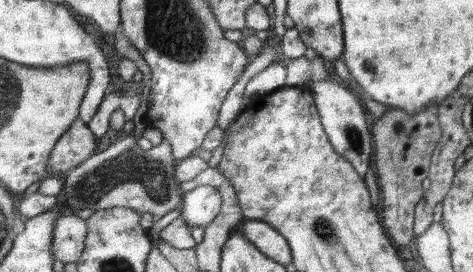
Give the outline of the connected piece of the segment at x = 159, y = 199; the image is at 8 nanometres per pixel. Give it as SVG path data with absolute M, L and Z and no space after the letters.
M133 132L128 133L124 140L108 146L103 152L94 153L76 168L70 169L60 197L66 208L77 211L123 206L135 210L138 215L150 213L154 218L160 218L179 208L182 202L183 193L174 174L175 165L168 140L162 140L159 146L152 146L149 151L143 151Z

